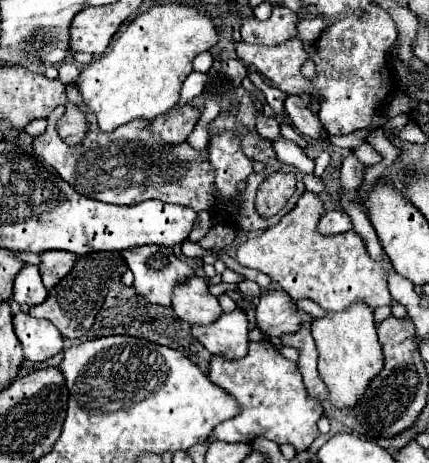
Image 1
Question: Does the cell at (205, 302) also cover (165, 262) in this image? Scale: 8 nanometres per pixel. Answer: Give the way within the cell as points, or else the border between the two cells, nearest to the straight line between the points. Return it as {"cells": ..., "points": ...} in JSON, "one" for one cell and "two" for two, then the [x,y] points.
{"cells":"two","points":[[172,307],[173,295],[177,287],[181,287],[183,283],[188,282],[189,279],[193,279],[193,277],[195,277],[196,275]]}

